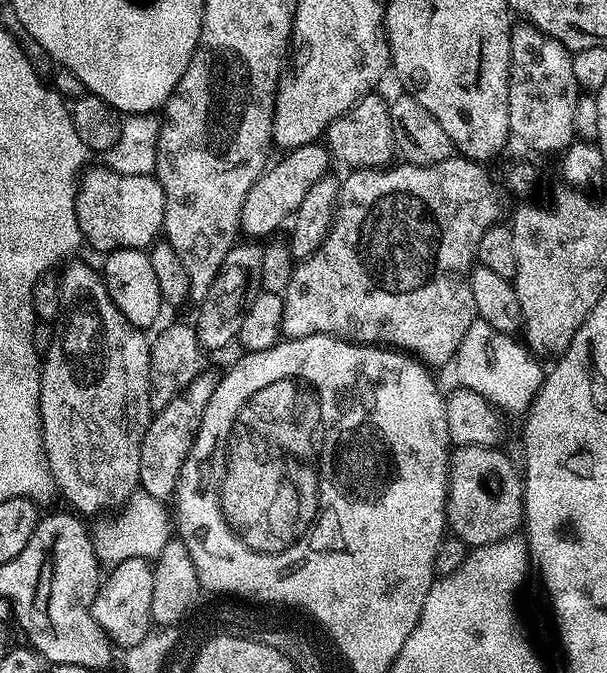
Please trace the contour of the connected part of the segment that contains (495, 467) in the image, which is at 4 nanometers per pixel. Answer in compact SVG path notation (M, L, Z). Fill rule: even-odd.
M462 444L451 449L448 458L448 481L447 481L447 500L444 506L444 519L446 521L446 528L451 535L459 538L468 545L469 549L481 548L487 544L493 544L499 540L504 539L505 536L513 535L517 528L524 523L524 482L522 479L522 472L519 467L512 465L512 460L504 452L499 452L501 449L496 446L489 446L487 444ZM496 472L496 492L491 488L492 475Z

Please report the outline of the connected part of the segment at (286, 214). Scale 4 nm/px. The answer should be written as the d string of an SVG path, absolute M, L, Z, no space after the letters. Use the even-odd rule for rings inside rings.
M317 142L301 148L293 148L285 151L283 155L284 157L277 164L275 161L260 175L254 186L250 186L246 200L242 202L239 231L243 235L244 232L248 235L245 237L268 238L275 233L272 232L275 228L280 228L283 224L285 227L298 210L302 198L306 198L306 190L310 190L310 186L314 186L314 182L329 171L330 153L323 143Z

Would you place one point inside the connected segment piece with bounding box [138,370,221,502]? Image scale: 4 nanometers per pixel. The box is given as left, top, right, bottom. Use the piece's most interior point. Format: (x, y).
(171, 432)

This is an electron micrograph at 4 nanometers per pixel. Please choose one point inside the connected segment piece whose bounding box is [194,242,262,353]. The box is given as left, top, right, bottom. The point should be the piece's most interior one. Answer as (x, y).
(218, 321)

